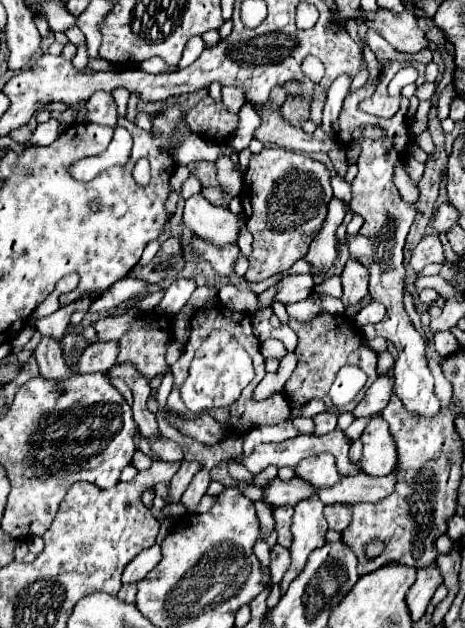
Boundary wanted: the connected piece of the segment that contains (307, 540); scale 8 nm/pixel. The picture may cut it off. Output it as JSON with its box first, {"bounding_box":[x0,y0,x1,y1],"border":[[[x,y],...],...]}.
{"bounding_box":[280,494,328,595],"border":[[[312,494],[310,498],[300,500],[294,506],[294,522],[292,522],[292,536],[294,542],[290,546],[290,554],[292,554],[292,564],[286,570],[282,584],[280,584],[281,595],[284,595],[290,586],[290,582],[300,574],[300,570],[306,564],[308,554],[314,548],[320,548],[326,544],[326,530],[328,524],[324,522],[324,514],[322,514],[322,500],[318,498],[318,494]]]}

